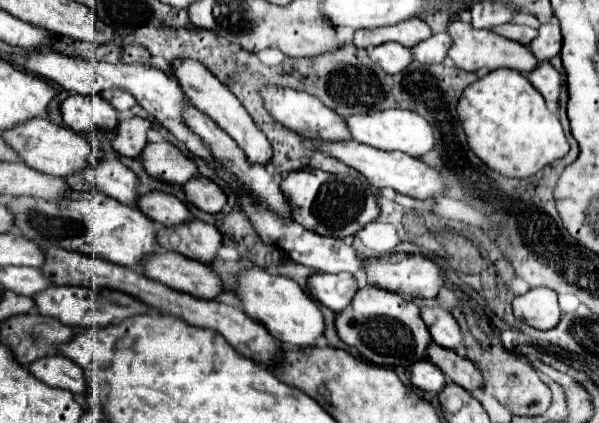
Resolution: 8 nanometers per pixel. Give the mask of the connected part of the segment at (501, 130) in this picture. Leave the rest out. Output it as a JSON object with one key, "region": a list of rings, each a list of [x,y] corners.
{"region":[[[498,68],[470,84],[458,100],[458,116],[474,154],[508,178],[530,178],[568,152],[568,140],[558,116],[546,108],[540,92],[510,68]]]}

